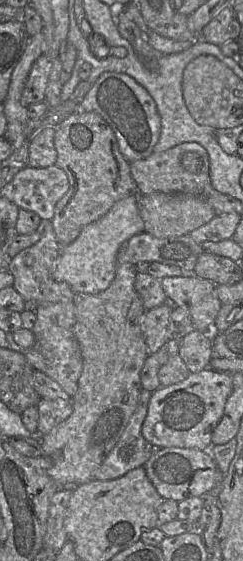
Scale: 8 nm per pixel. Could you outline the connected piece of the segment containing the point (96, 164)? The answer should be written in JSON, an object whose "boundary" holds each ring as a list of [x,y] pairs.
{"boundary":[[[77,111],[55,129],[54,146],[57,152],[55,165],[67,174],[68,192],[55,206],[51,225],[61,247],[70,244],[81,230],[105,216],[119,200],[139,194],[136,182],[131,176],[130,163],[121,154],[115,134],[110,125],[97,113]]]}

